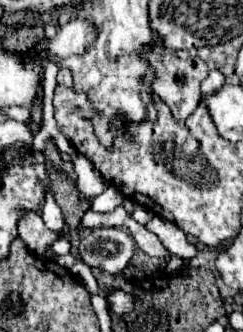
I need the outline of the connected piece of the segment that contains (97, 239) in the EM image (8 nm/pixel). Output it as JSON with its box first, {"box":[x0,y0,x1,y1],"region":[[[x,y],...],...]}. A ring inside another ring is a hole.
{"box":[79,228,133,274],"region":[[[93,228],[79,244],[81,260],[107,274],[119,274],[133,256],[133,238],[119,228]]]}

